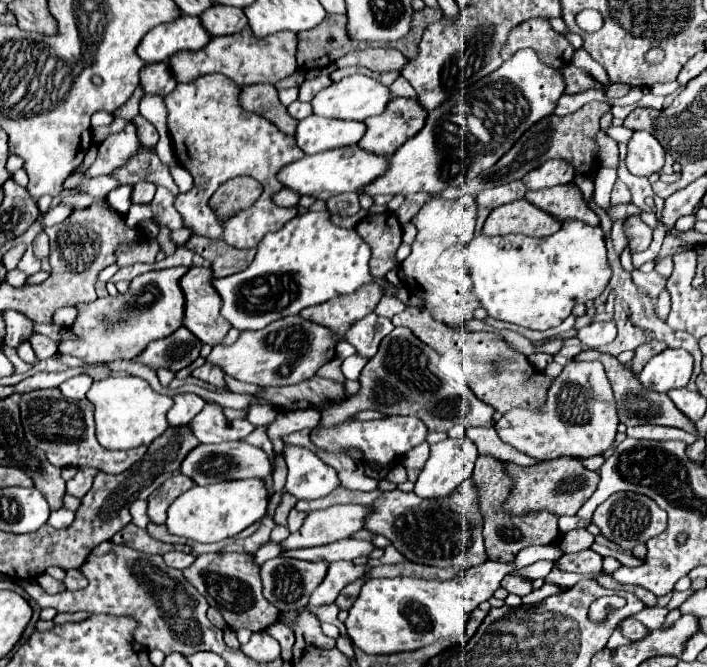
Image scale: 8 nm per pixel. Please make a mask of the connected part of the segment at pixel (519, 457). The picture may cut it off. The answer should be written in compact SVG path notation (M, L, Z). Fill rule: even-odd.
M483 426L483 428L467 428L465 430L467 438L475 442L475 446L479 448L479 454L491 454L497 460L503 462L513 462L517 466L533 466L537 464L535 458L529 458L527 454L521 454L517 448L505 444L493 426Z

